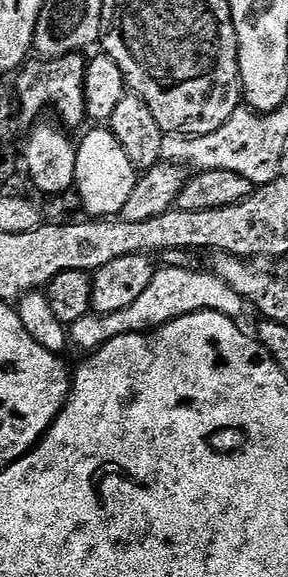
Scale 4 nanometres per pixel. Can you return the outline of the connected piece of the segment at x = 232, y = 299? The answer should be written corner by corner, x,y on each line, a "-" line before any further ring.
164,267
155,272
150,281
150,285
146,285
146,289
138,297
138,301
126,305
126,309
118,309
118,313
110,313
109,315
97,315
95,313
82,317
78,321
74,321
70,325
70,339
73,344
84,350
84,353
97,351
100,347
106,345
116,337
123,335
138,335
145,331
154,331
157,327
166,325
170,321
174,321
180,317
186,317
192,313
199,311
217,311
226,317
234,320
241,318
240,314
246,311
244,299
234,293
234,289
230,289
230,285
226,285
226,281
222,281
218,276
204,271
187,271
184,267

